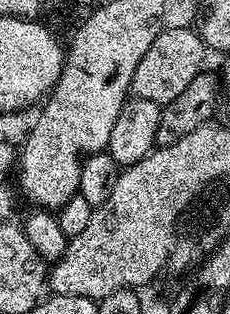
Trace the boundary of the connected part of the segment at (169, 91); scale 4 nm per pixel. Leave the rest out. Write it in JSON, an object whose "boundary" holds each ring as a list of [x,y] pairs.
{"boundary":[[[173,26],[162,29],[159,36],[155,36],[155,44],[147,48],[143,60],[139,60],[139,68],[135,68],[135,76],[131,76],[129,92],[132,97],[151,100],[157,105],[170,103],[183,93],[183,88],[195,80],[195,76],[202,73],[207,55],[204,40],[197,34],[196,29],[185,26]]]}

